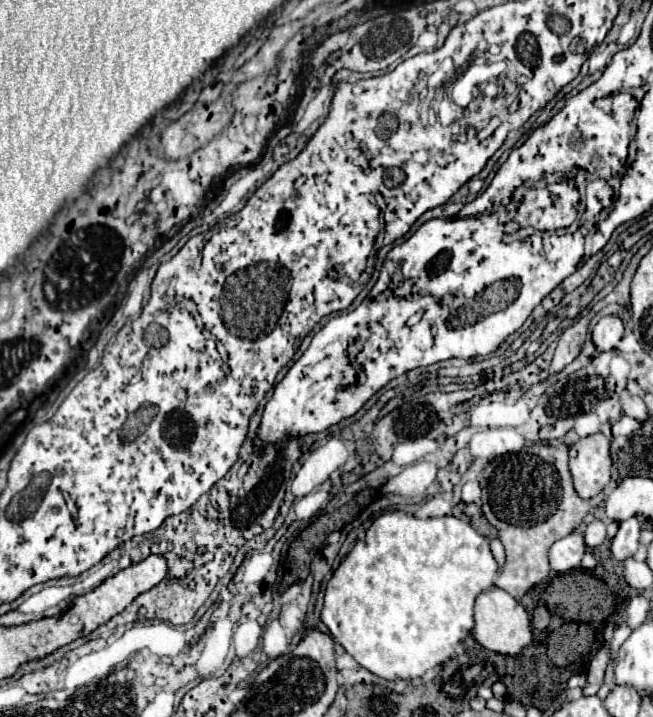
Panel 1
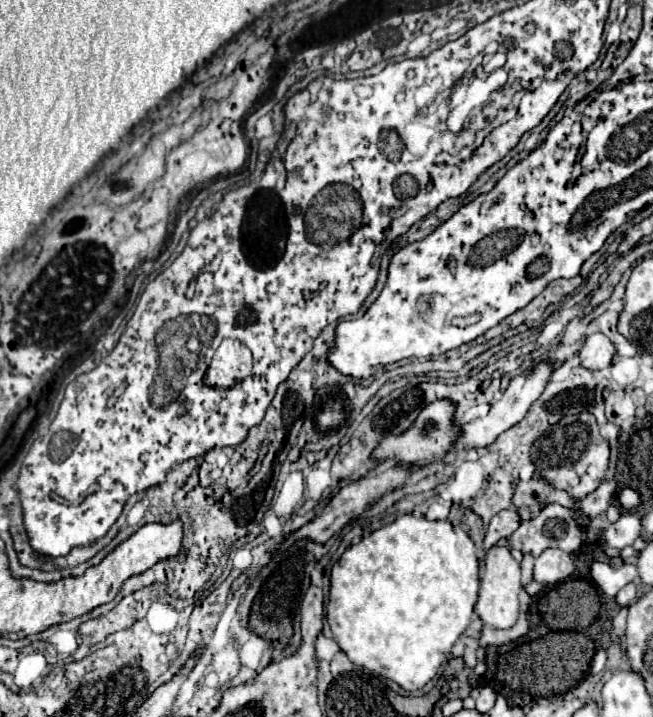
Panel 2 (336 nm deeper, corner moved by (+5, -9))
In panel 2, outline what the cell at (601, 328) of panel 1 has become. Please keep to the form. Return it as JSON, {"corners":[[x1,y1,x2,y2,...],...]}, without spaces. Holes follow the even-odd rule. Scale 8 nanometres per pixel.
{"corners":[[597,332,597,334,591,334,585,338,585,344,579,352,579,358,587,370,601,370,611,364,613,354,615,354,613,342,605,334]]}

